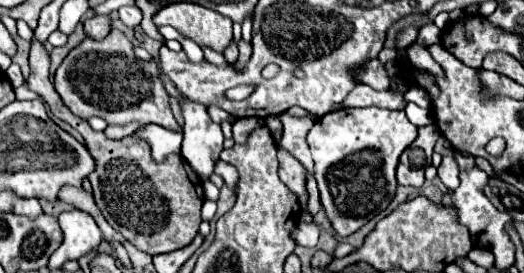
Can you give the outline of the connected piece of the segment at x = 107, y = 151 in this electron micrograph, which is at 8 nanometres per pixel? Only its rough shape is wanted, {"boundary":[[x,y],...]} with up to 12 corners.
{"boundary":[[31,45],[23,85],[75,127],[105,219],[149,255],[187,247],[203,187],[181,155],[107,139],[73,115]]}

